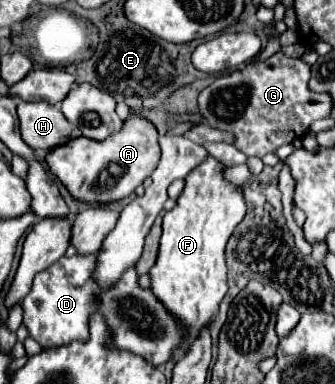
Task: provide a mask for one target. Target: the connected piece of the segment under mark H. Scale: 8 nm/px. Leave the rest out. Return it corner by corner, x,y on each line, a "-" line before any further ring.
19,102
17,104
21,136
33,150
51,150
65,144
67,140
79,138
81,132
75,128
55,106
47,102

